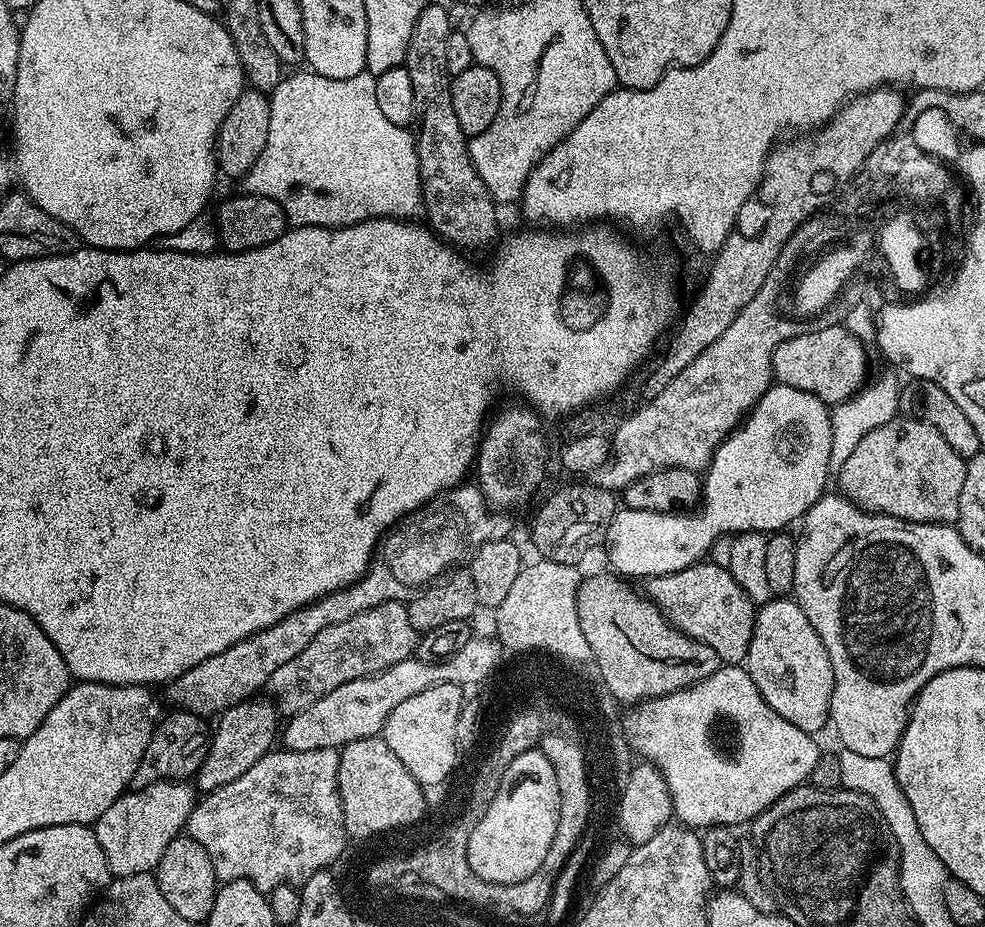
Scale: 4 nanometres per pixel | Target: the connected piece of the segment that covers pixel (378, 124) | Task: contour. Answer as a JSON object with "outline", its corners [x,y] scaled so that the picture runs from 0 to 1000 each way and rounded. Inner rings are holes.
{"outline":[[[316,76],[308,77],[289,81],[274,101],[274,145],[270,145],[270,162],[262,166],[262,175],[246,191],[247,206],[284,217],[298,231],[299,241],[306,246],[350,246],[385,233],[425,234],[430,206],[426,204],[422,149],[414,138],[400,136],[400,132],[388,124],[380,101],[382,83],[373,76],[359,84],[331,84]]]}

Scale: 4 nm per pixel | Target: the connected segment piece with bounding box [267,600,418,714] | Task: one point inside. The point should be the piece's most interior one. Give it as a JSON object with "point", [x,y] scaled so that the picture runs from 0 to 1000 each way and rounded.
{"point":[378,691]}

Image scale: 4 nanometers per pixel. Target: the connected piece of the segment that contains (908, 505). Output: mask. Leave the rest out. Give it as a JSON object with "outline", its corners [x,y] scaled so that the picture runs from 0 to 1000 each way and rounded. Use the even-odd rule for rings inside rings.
{"outline":[[[909,451],[875,472],[851,508],[852,530],[878,552],[892,552],[929,565],[970,566],[981,496],[956,472],[948,460],[935,453]]]}

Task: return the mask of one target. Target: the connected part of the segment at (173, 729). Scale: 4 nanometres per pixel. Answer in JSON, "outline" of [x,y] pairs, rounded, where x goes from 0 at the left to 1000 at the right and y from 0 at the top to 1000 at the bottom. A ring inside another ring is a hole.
{"outline":[[[175,766],[170,772],[171,769],[159,780],[148,811],[144,813],[144,822],[134,840],[134,846],[139,850],[146,850],[161,841],[190,843],[198,838],[205,822],[211,817],[211,803],[215,798],[212,778],[186,766]]]}

